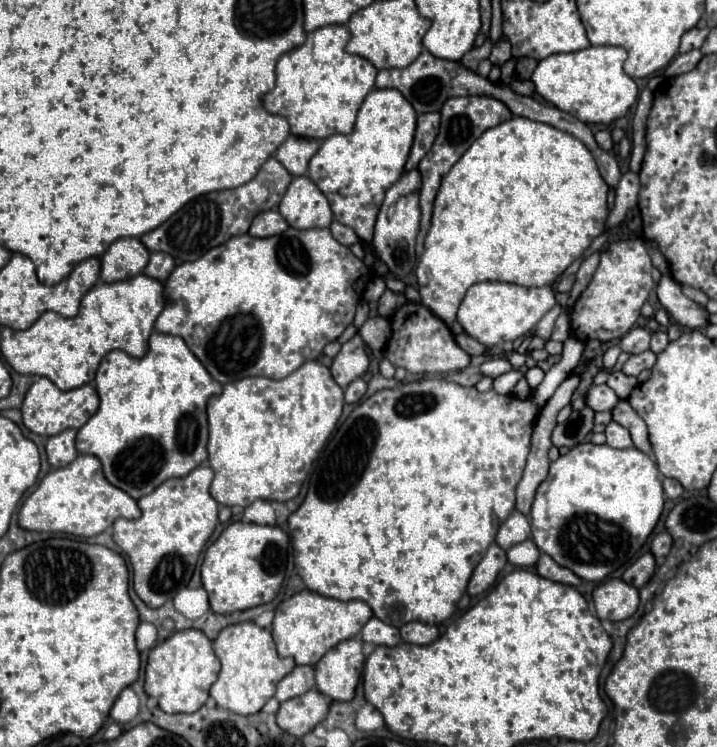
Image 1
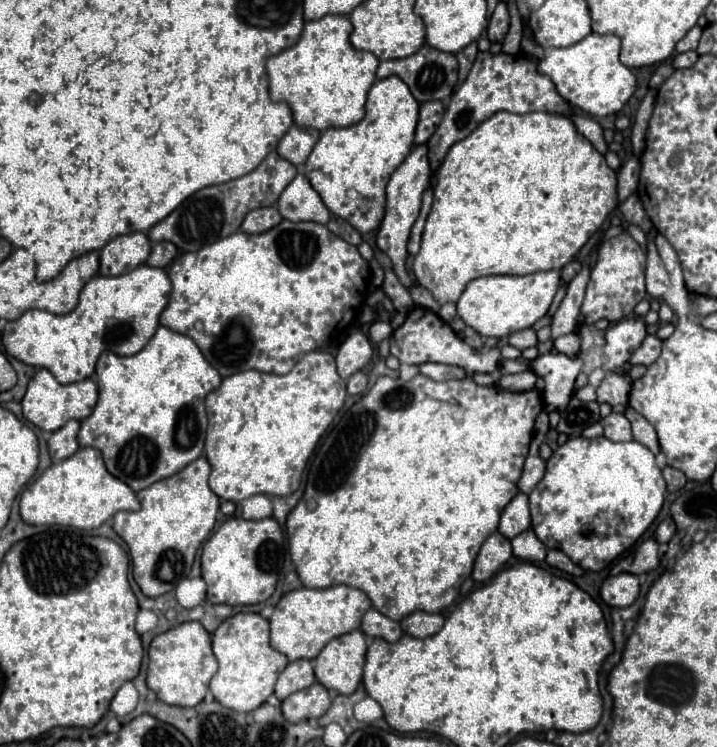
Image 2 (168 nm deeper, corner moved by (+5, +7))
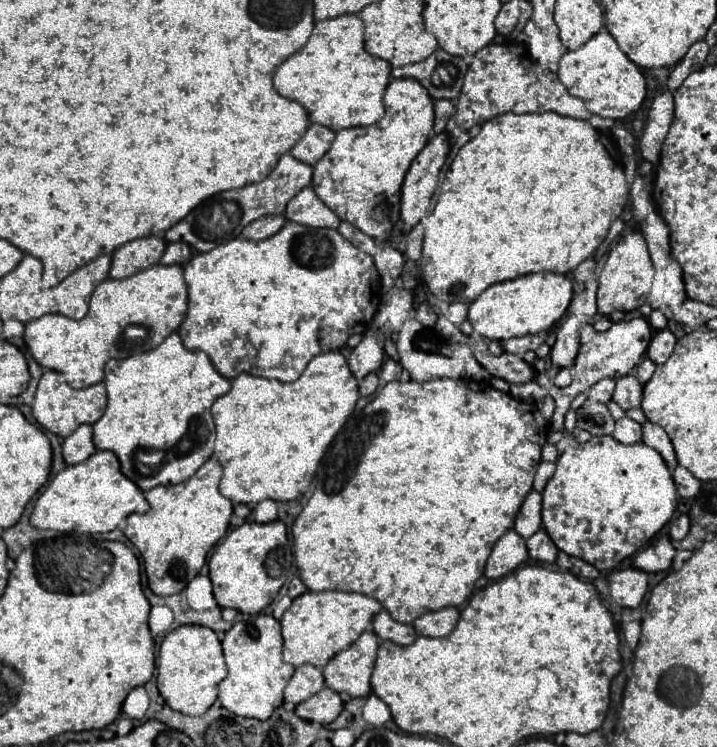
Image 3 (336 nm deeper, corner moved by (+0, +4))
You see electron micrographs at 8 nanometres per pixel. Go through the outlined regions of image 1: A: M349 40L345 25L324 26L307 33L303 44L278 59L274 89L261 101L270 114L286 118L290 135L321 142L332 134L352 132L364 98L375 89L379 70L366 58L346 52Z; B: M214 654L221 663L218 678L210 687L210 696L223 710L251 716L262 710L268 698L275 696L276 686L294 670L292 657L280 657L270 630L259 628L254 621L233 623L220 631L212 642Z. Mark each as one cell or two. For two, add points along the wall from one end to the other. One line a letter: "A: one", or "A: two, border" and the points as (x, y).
A: one
B: one

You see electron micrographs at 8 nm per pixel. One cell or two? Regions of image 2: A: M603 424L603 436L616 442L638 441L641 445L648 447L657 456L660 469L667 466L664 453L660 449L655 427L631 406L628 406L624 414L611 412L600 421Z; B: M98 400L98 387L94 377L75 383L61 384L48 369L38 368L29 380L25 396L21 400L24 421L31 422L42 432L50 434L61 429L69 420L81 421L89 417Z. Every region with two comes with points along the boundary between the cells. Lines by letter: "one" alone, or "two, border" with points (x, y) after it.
A: two, border (624, 414), (630, 423), (633, 439)
B: one

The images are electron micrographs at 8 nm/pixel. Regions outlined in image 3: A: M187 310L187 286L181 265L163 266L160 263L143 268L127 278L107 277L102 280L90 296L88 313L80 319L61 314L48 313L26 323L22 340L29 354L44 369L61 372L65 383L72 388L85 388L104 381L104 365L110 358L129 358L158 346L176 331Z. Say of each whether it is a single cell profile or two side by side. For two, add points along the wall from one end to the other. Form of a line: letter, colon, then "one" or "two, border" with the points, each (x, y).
A: one

